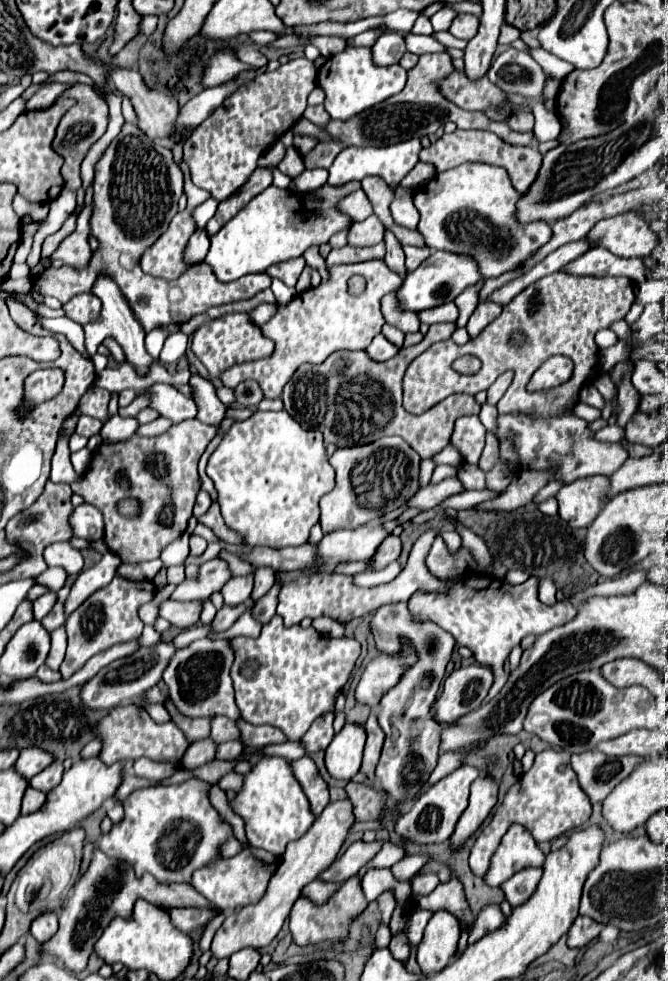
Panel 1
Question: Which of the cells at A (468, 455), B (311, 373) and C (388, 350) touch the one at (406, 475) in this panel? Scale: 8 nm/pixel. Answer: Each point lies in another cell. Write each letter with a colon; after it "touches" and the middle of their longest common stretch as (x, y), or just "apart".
A: apart
B: touches (387, 435)
C: apart

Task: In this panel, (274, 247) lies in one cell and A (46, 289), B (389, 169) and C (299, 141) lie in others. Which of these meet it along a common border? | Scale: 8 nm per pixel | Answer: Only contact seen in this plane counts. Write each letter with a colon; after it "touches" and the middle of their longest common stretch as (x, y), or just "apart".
A: touches (232, 280)
B: touches (342, 184)
C: apart

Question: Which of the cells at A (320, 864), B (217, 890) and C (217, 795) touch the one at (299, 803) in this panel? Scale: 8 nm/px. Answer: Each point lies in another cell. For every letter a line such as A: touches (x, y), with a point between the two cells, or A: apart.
A: touches (300, 837)
B: touches (264, 849)
C: touches (243, 820)

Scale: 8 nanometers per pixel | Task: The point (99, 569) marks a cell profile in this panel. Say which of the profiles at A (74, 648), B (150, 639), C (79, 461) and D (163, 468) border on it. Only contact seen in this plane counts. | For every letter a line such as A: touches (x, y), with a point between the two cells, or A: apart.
A: touches (92, 593)
B: apart
C: apart
D: touches (117, 554)

